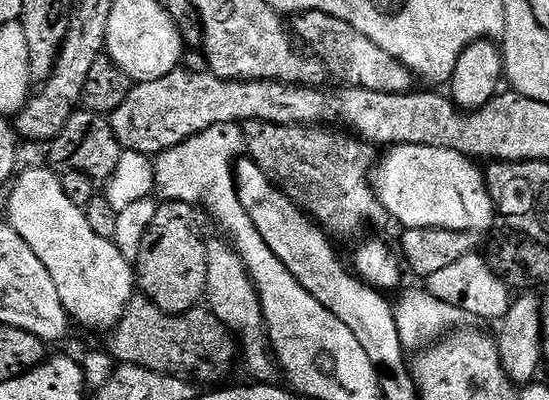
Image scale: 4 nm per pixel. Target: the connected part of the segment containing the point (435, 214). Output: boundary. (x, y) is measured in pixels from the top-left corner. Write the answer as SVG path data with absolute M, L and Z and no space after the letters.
M395 145L385 150L386 158L381 158L380 164L373 170L372 184L374 194L378 196L378 202L383 210L386 209L399 221L402 229L419 229L420 227L436 227L437 229L451 229L452 231L472 231L473 233L485 234L485 229L490 229L496 222L494 204L490 198L490 193L486 189L486 179L481 168L477 169L475 162L469 157L460 155L460 151L452 151L444 147L424 147L423 145Z

